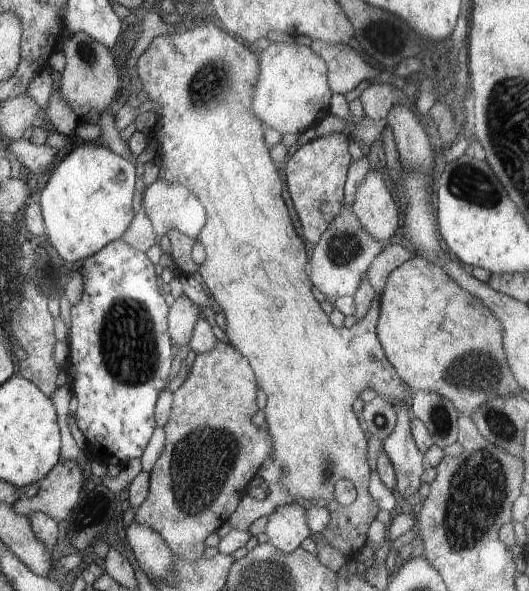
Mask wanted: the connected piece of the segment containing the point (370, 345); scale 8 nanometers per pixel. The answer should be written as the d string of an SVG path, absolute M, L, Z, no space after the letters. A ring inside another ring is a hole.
M206 18L202 24L197 24L194 29L185 30L183 33L173 33L170 35L158 35L151 39L148 48L138 57L136 63L138 78L141 82L142 90L146 97L155 103L159 103L161 107L155 111L155 122L148 134L150 157L156 161L158 165L158 178L163 181L181 184L185 186L191 193L195 193L195 197L203 203L205 211L207 211L207 221L205 225L201 227L199 233L197 233L197 239L187 239L179 235L175 231L168 231L169 237L168 246L171 247L170 257L175 263L175 267L179 269L179 272L183 274L199 273L202 280L205 282L209 293L213 295L213 299L217 301L218 306L222 309L224 317L226 319L225 333L228 337L228 343L231 344L235 350L237 350L251 366L253 373L255 374L256 385L266 394L266 404L264 407L265 417L264 426L267 427L267 431L272 439L272 455L265 463L261 464L261 467L256 473L257 476L267 483L268 490L266 496L262 500L254 500L248 498L240 499L233 507L234 510L229 514L226 522L235 530L247 531L247 527L255 519L262 515L268 516L278 505L288 504L289 502L300 501L302 499L323 498L328 503L326 508L328 509L330 518L326 523L326 526L319 532L323 536L323 539L333 549L340 552L340 555L347 555L347 553L353 553L357 551L366 541L366 533L370 524L370 521L375 518L375 514L378 510L378 505L375 500L369 495L368 481L369 481L369 467L367 466L367 449L366 441L367 434L361 427L361 423L358 418L355 417L351 410L353 401L359 397L359 393L363 389L373 389L377 395L383 395L392 401L403 401L409 404L412 397L413 389L406 383L403 383L393 366L388 362L379 343L376 334L376 321L380 310L379 302L380 296L374 294L371 299L369 307L366 312L358 319L350 328L340 327L337 328L329 323L327 314L321 310L319 302L313 298L311 294L312 283L310 282L307 273L305 273L305 265L307 265L307 257L305 251L303 251L303 239L299 239L295 235L289 213L283 204L281 198L281 181L279 181L279 175L277 174L277 165L275 165L269 155L269 149L263 141L263 131L261 131L261 123L259 119L255 119L255 115L251 115L251 93L253 93L253 87L256 86L256 79L258 78L258 57L255 56L249 48L245 45L241 45L237 39L234 39L229 33L223 31L221 28L215 26L211 20ZM197 241L200 243L205 252L205 258L201 264L194 264L190 260L189 253L191 247L189 243ZM339 479L349 479L353 483L356 491L354 501L349 505L342 505L335 501L333 496L333 485Z

